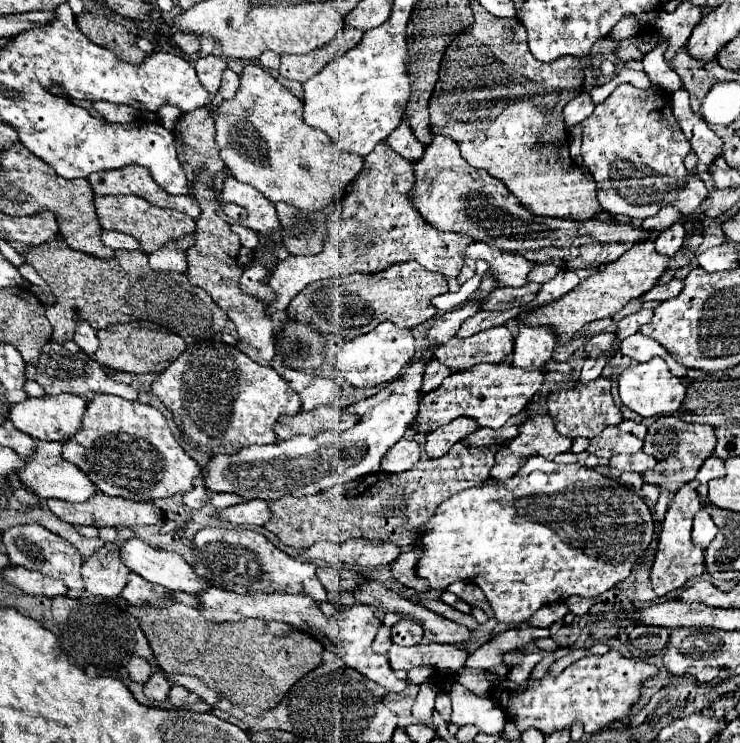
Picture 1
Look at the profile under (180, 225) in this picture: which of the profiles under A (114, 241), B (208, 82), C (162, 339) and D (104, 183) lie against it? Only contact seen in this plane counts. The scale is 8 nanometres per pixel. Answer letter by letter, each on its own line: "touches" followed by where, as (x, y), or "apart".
A: touches (127, 234)
B: apart
C: apart
D: touches (148, 202)

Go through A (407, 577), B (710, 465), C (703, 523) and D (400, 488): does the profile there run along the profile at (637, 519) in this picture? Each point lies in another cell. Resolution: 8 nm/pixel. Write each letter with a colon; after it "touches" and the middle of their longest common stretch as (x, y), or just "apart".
A: touches (416, 564)
B: apart
C: apart
D: touches (443, 502)

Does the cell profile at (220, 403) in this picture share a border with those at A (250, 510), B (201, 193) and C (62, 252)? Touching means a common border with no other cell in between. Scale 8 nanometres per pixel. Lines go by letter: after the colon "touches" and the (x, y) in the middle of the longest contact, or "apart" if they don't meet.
A: apart
B: touches (252, 359)
C: touches (199, 340)

